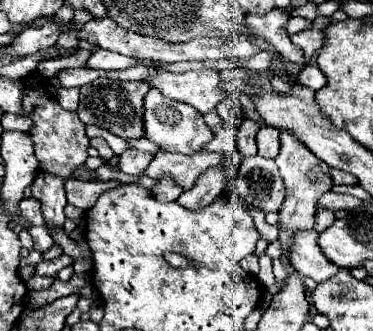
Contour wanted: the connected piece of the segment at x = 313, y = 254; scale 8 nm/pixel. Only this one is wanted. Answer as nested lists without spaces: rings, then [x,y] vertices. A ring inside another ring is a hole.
[[[299,233],[299,237],[295,237],[295,245],[291,247],[291,265],[301,275],[311,277],[315,283],[323,283],[339,269],[327,261],[317,245],[317,237],[317,233]]]

